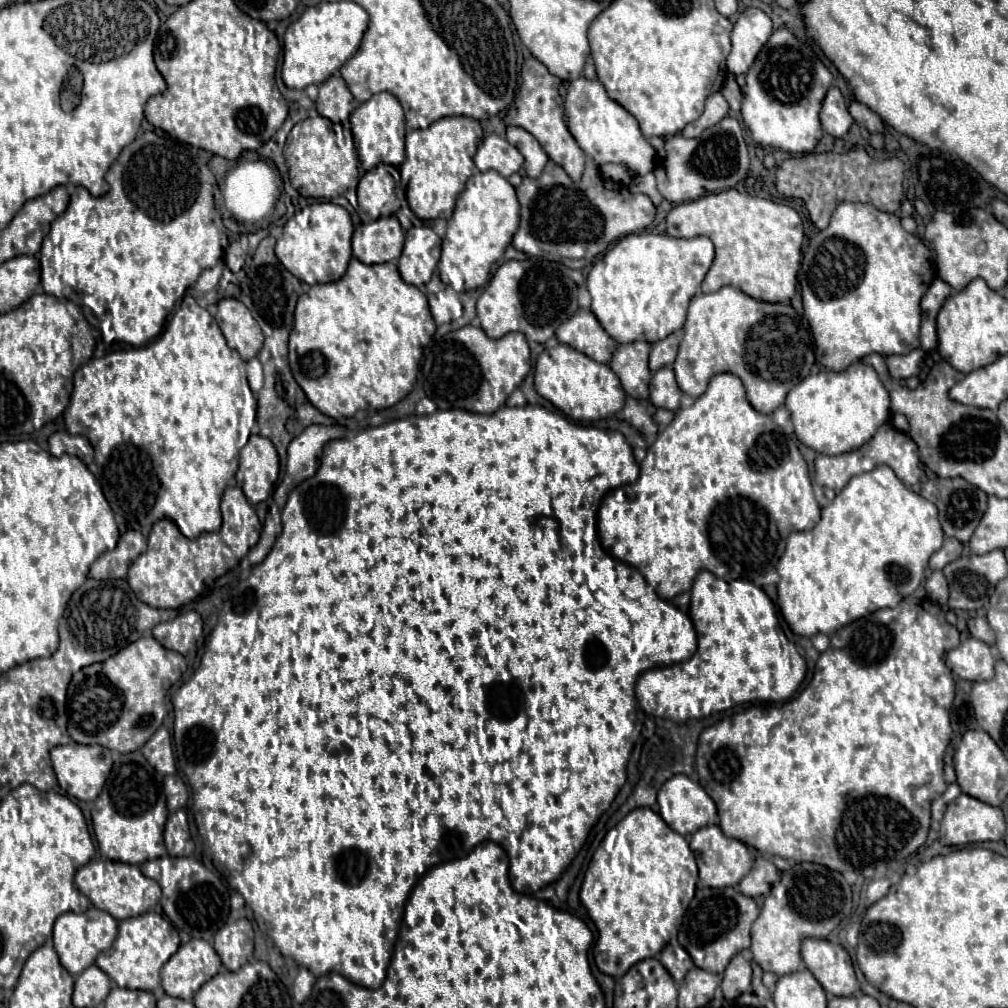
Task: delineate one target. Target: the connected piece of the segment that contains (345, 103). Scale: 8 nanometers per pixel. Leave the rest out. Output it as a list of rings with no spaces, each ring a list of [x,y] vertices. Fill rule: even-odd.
[[[331,76],[319,86],[319,98],[315,102],[317,112],[329,118],[333,124],[347,126],[349,114],[359,106],[359,102],[349,92],[345,80],[341,76]]]

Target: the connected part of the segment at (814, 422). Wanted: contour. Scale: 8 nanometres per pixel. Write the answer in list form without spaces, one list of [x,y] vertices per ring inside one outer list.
[[[861,362],[851,364],[843,372],[823,370],[815,376],[807,376],[787,394],[785,402],[797,438],[821,454],[843,454],[863,446],[873,438],[879,426],[889,422],[889,404],[889,392],[881,384],[879,374],[873,366]]]

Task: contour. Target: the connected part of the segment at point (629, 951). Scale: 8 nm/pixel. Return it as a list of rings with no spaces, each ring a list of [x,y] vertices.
[[[651,808],[629,812],[603,838],[581,886],[581,904],[599,930],[593,948],[597,968],[621,978],[639,960],[657,956],[676,937],[696,884],[697,862],[687,840],[673,832]]]

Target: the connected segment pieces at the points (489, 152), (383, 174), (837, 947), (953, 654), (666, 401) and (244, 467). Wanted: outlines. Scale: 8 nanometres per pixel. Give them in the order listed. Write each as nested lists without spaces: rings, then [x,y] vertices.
[[[497,134],[485,136],[473,160],[481,172],[497,170],[505,178],[523,166],[521,152],[515,146],[511,146],[505,138],[499,138]]]
[[[379,164],[373,170],[365,172],[357,186],[358,215],[361,222],[369,223],[395,214],[403,203],[398,193],[395,193],[400,181],[398,168]]]
[[[807,938],[803,940],[801,956],[805,966],[830,996],[851,996],[859,990],[851,956],[841,944]]]
[[[967,638],[947,654],[947,666],[963,680],[981,682],[981,678],[993,678],[993,654],[991,648],[975,638]]]
[[[663,366],[657,370],[651,378],[651,402],[657,408],[667,408],[667,410],[677,410],[679,400],[681,400],[681,390],[675,382],[675,372],[671,366]]]
[[[251,434],[241,450],[237,484],[251,504],[263,502],[279,478],[279,456],[269,438]]]

